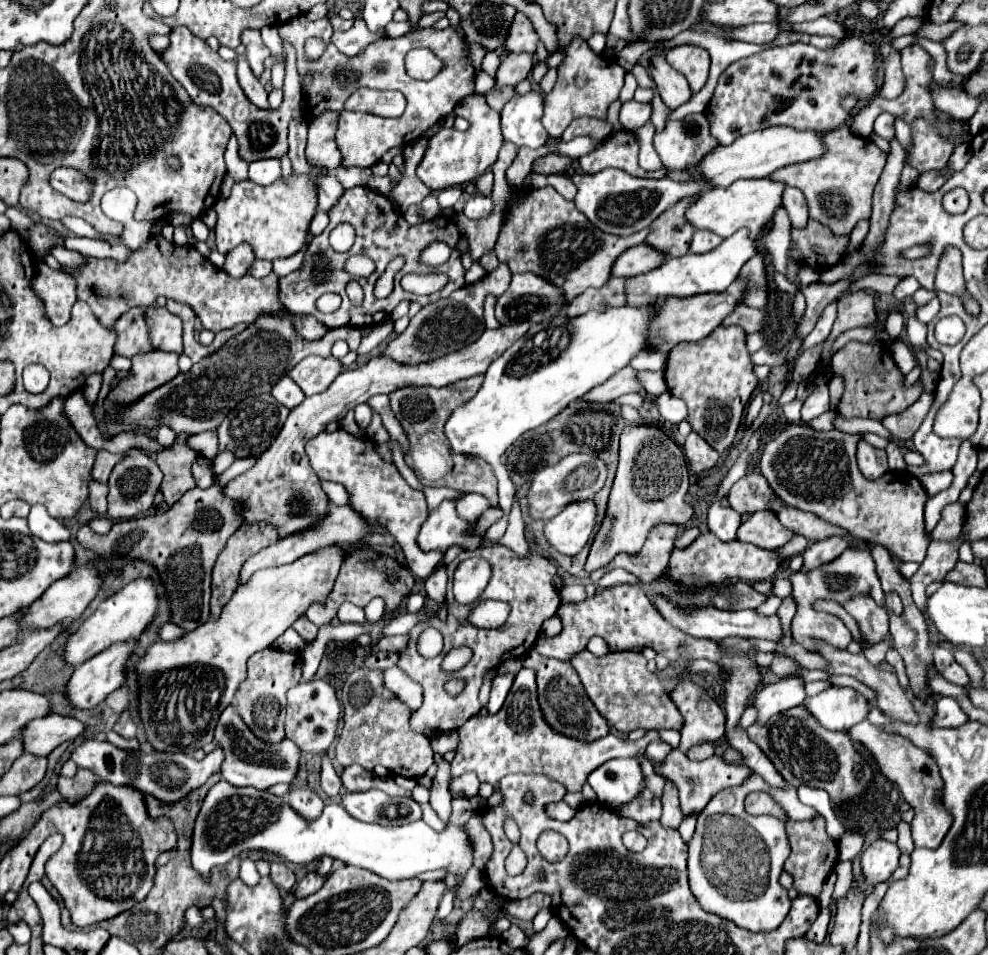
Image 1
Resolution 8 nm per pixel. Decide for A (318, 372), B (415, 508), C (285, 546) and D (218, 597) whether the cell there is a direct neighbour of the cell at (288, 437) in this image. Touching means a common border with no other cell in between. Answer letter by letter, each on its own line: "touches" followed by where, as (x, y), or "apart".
A: touches (326, 387)
B: touches (308, 457)
C: touches (310, 527)
D: touches (267, 523)

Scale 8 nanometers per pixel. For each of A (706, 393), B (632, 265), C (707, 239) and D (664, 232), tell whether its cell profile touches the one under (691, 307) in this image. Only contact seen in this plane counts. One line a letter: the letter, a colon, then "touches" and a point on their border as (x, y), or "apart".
A: touches (693, 341)
B: apart
C: apart
D: apart

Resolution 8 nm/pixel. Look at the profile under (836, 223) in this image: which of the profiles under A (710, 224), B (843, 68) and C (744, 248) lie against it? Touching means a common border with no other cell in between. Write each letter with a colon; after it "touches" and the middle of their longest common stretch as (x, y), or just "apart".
A: touches (777, 180)
B: touches (835, 129)
C: apart

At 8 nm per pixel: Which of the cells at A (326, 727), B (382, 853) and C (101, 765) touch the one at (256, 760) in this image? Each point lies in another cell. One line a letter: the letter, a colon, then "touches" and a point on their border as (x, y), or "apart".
A: touches (293, 742)
B: touches (242, 786)
C: touches (223, 756)

